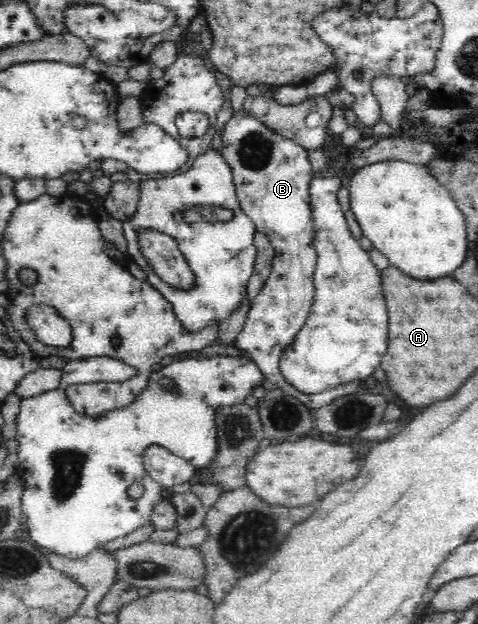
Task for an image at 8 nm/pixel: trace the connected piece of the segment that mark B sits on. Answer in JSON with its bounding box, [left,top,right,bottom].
[221,109,364,411]

